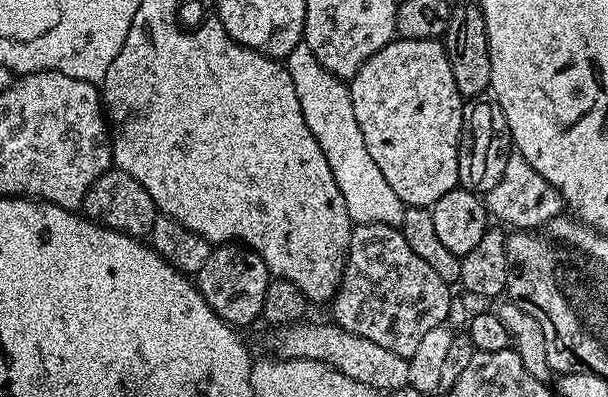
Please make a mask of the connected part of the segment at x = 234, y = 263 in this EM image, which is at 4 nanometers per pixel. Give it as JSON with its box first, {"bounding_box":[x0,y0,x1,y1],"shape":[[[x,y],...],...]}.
{"bounding_box":[196,243,271,327],"shape":[[[218,243],[211,248],[204,267],[200,267],[196,284],[208,307],[212,307],[220,319],[229,325],[243,327],[242,325],[250,325],[261,318],[264,294],[268,292],[271,279],[268,267],[258,253],[241,243]]]}

